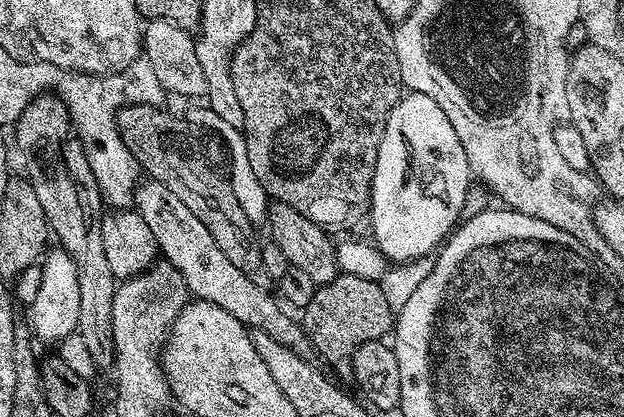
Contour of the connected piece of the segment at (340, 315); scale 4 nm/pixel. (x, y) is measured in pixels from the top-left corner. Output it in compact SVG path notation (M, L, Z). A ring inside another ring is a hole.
M339 273L328 284L317 287L312 300L300 314L300 325L306 331L306 339L310 341L313 353L318 353L330 366L342 367L349 363L354 350L360 348L360 344L385 339L393 331L395 321L396 311L385 300L384 292L377 281L345 273Z

